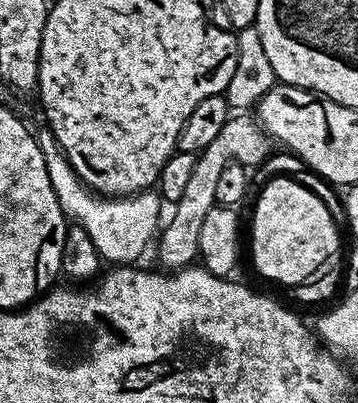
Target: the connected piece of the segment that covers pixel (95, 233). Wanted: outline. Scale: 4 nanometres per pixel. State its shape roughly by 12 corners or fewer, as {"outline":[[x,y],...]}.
{"outline":[[49,129],[35,137],[66,219],[106,263],[136,263],[160,227],[160,195],[94,194]]}

